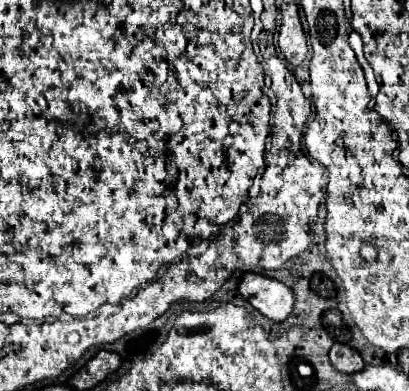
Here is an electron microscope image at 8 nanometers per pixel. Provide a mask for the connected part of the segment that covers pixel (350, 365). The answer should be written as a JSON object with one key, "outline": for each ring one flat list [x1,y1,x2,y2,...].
{"outline":[[335,344,331,348,331,352,329,352,329,358,333,360,333,366,339,372,345,372,345,374,355,374,355,372,365,368,365,362,363,362,361,354,355,348,351,348,351,346]]}

